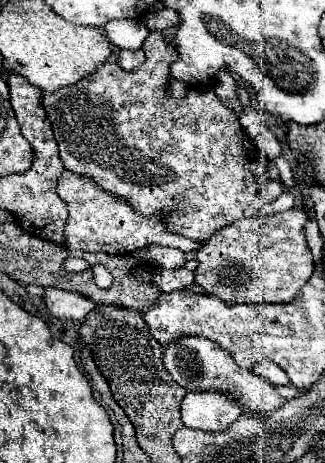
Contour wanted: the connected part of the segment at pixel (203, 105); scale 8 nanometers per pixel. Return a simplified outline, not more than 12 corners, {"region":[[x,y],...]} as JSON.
{"region":[[175,48],[43,94],[65,170],[195,242],[265,204]]}

